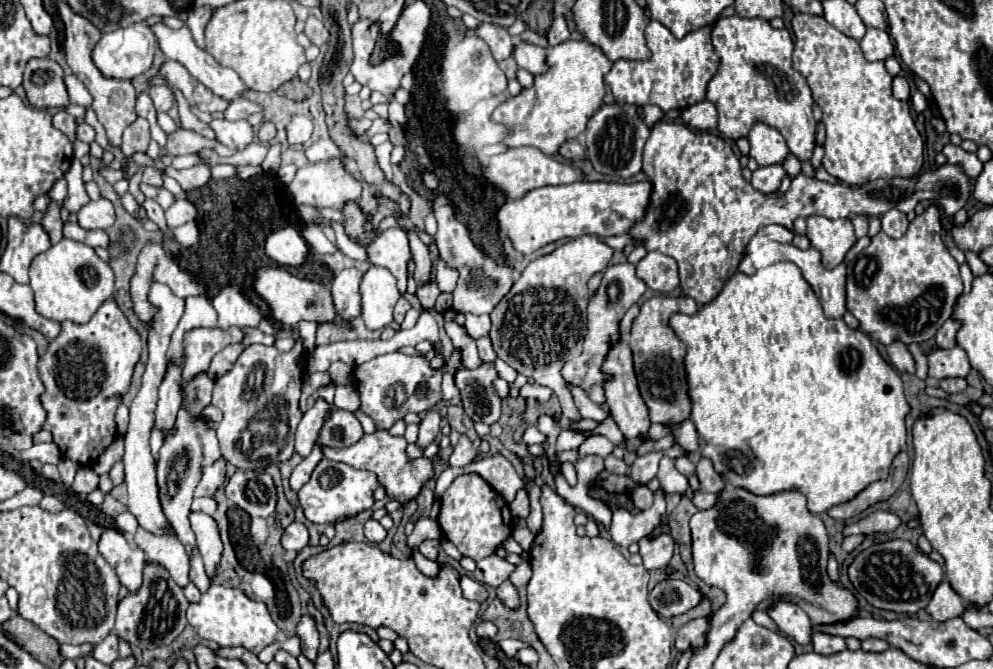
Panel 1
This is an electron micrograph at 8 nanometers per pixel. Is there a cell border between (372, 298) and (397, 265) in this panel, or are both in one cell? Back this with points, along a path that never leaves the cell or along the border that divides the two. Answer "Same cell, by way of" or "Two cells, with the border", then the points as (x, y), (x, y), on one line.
Two cells, with the border (372, 265), (386, 267), (393, 274), (393, 277), (395, 277), (397, 287), (399, 288), (399, 291), (402, 294)

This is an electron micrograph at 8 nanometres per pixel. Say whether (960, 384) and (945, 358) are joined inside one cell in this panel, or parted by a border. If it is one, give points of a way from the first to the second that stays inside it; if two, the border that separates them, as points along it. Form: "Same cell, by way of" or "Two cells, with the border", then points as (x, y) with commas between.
Two cells, with the border (937, 381), (940, 381), (941, 379), (955, 377), (965, 378)

